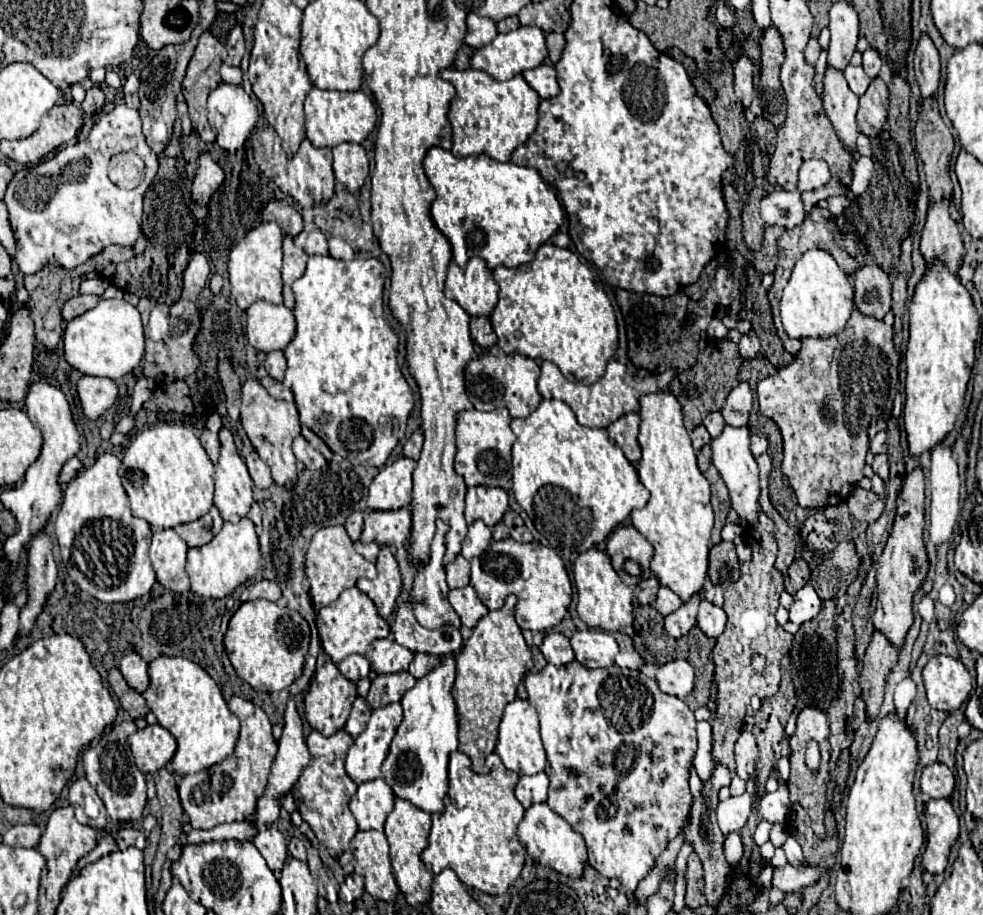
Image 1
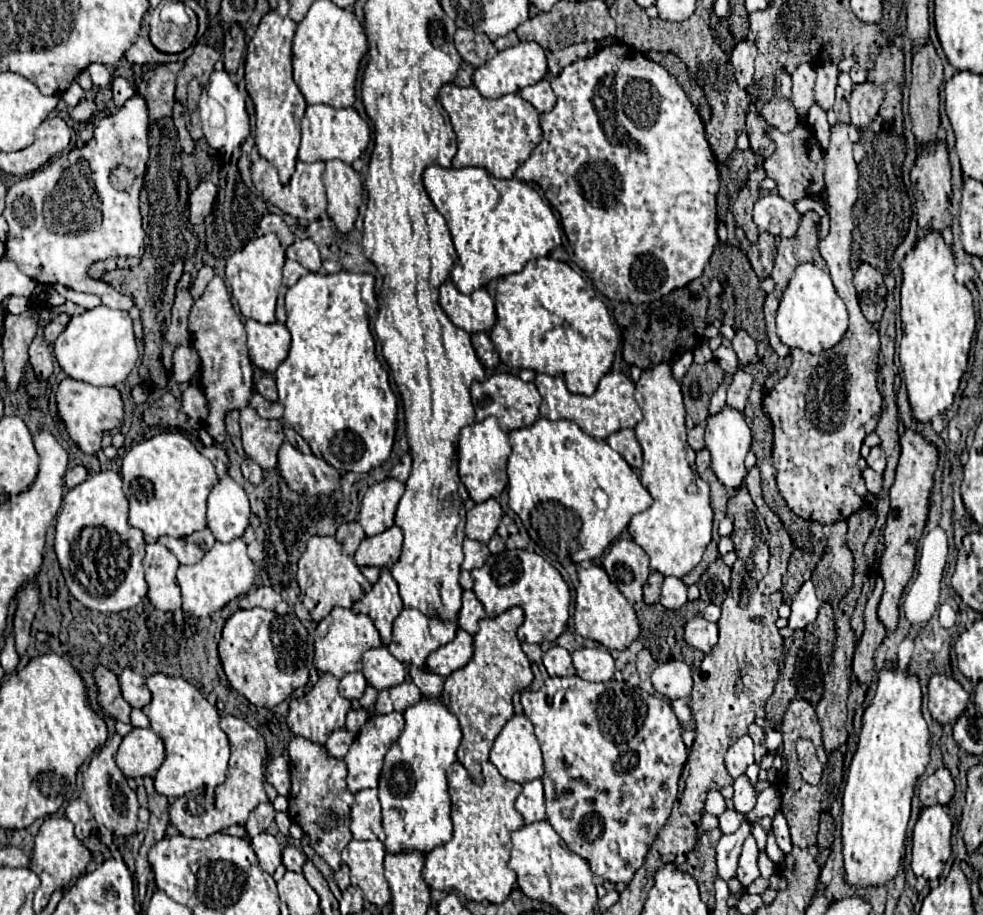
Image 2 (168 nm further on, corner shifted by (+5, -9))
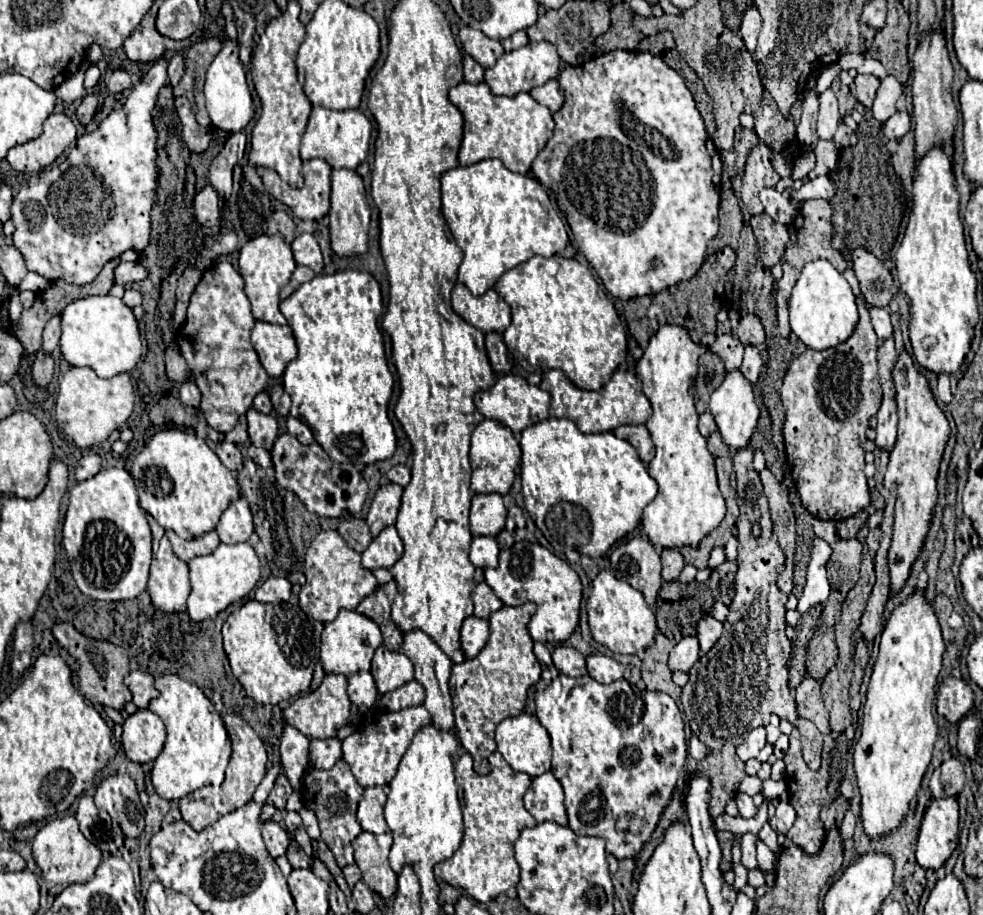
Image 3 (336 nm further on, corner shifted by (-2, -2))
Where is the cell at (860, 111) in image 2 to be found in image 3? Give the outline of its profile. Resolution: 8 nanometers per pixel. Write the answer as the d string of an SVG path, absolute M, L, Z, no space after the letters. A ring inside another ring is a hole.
M858 74L854 78L854 96L856 96L856 100L862 106L872 108L872 102L874 102L878 86L880 86L880 80L876 76L872 76L872 74Z

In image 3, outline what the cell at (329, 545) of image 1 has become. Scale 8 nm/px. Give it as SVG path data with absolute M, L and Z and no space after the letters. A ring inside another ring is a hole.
M326 530L320 532L308 552L306 552L306 562L304 562L304 574L306 583L298 595L300 608L310 614L318 622L332 622L338 614L338 610L356 610L360 600L366 596L374 594L378 588L378 580L370 570L364 570L360 566L360 554L354 552L336 530Z

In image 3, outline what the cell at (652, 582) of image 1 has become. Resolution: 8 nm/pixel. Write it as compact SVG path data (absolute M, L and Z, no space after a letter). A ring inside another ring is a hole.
M664 548L662 550L662 578L666 582L672 582L680 576L684 568L684 558L678 548Z

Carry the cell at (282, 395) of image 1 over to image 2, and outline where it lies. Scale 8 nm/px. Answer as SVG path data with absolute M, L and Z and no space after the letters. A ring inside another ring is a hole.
M253 393L249 405L265 419L281 419L283 417L283 405L281 403L273 403L269 399L265 399L263 395L259 393Z

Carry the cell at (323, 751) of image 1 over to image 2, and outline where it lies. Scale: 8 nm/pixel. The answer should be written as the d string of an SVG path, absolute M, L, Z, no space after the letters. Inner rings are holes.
M295 737L289 743L289 767L291 767L291 791L289 791L289 819L297 823L311 839L311 847L321 855L333 871L341 867L341 851L351 841L349 809L353 805L353 793L345 785L347 765L345 759L337 759L327 753L325 745L311 743Z

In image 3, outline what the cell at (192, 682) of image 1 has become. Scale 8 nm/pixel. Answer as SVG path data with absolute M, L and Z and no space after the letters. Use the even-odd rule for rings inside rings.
M160 676L154 682L160 696L150 702L150 710L158 714L168 730L166 744L152 766L152 786L164 800L180 800L182 796L214 784L220 786L224 782L224 770L228 766L232 746L228 740L228 732L220 714L214 710L212 702L204 696L204 692L180 676Z

